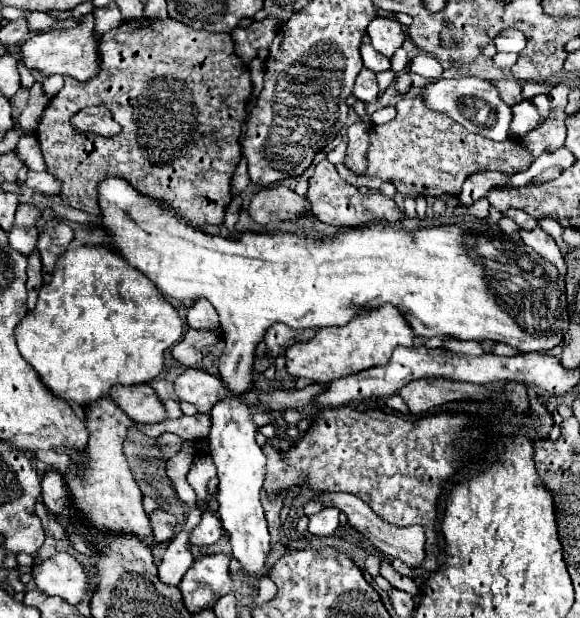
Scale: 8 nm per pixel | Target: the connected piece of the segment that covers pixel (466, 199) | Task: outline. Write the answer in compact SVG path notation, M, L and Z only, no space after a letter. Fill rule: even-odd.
M487 170L487 172L477 172L477 174L473 174L473 176L469 176L469 178L465 180L463 190L461 190L461 194L457 196L457 202L459 202L461 206L471 206L471 204L475 204L479 198L487 196L493 186L505 186L505 184L509 184L509 180L511 180L509 174L489 172L489 170Z

